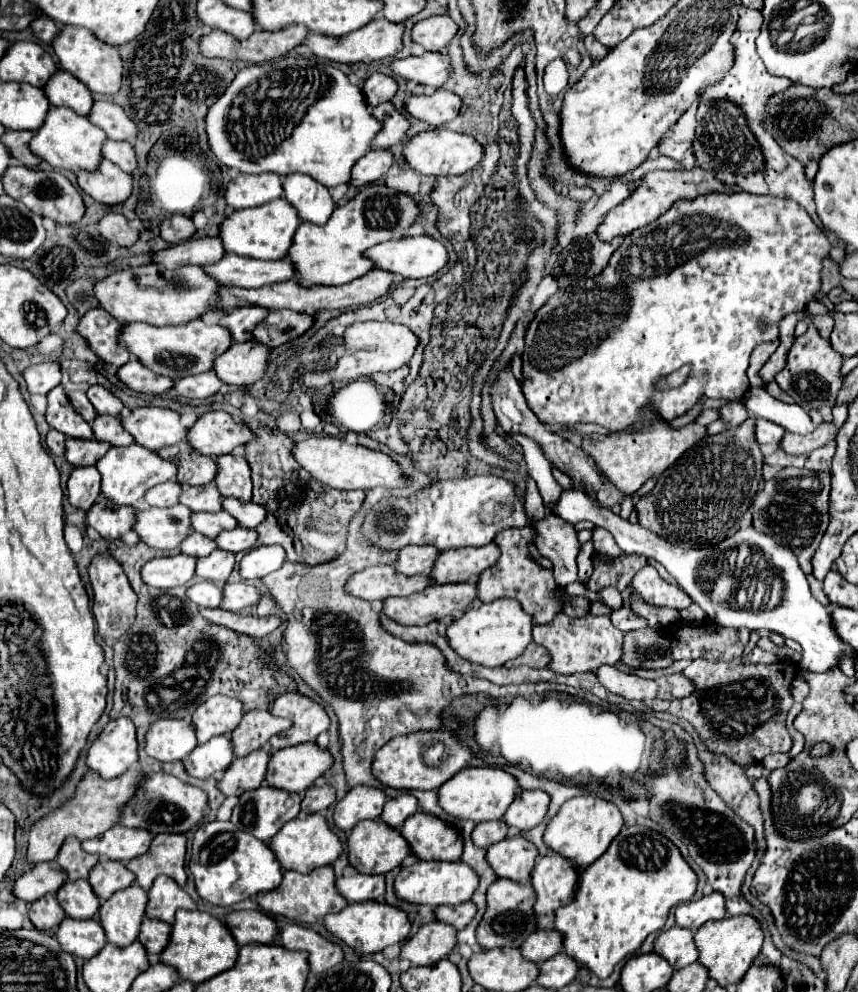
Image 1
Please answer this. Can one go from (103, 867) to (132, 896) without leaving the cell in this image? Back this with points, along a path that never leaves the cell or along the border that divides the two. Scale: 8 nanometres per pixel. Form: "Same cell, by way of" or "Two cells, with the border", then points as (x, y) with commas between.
Two cells, with the border (101, 902), (104, 902), (106, 901), (106, 899), (109, 899), (116, 891), (119, 891), (120, 889), (125, 889), (126, 887), (133, 885), (135, 882)

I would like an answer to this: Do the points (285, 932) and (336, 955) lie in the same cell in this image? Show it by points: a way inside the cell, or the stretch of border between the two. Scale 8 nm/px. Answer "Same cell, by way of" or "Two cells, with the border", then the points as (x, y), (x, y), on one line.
Same cell, by way of (334, 948)

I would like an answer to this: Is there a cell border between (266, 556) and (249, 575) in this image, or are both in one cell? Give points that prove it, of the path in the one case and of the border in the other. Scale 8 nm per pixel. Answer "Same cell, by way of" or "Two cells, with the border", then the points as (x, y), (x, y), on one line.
Same cell, by way of (259, 567)

